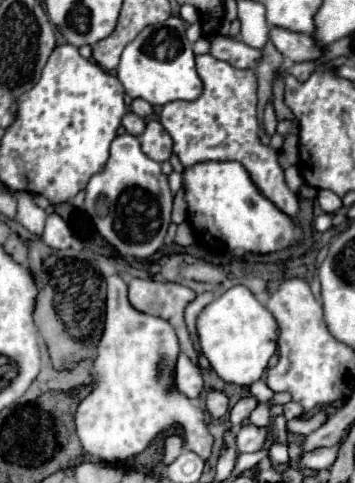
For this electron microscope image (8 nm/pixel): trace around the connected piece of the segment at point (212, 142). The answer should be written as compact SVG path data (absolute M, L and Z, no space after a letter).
M212 54L196 56L196 70L204 82L204 92L192 102L170 102L160 112L160 124L172 136L173 152L188 168L206 160L236 160L240 162L260 192L270 198L282 212L296 218L298 196L284 182L284 170L278 162L278 152L264 146L258 136L256 116L256 74L254 70L238 70Z

